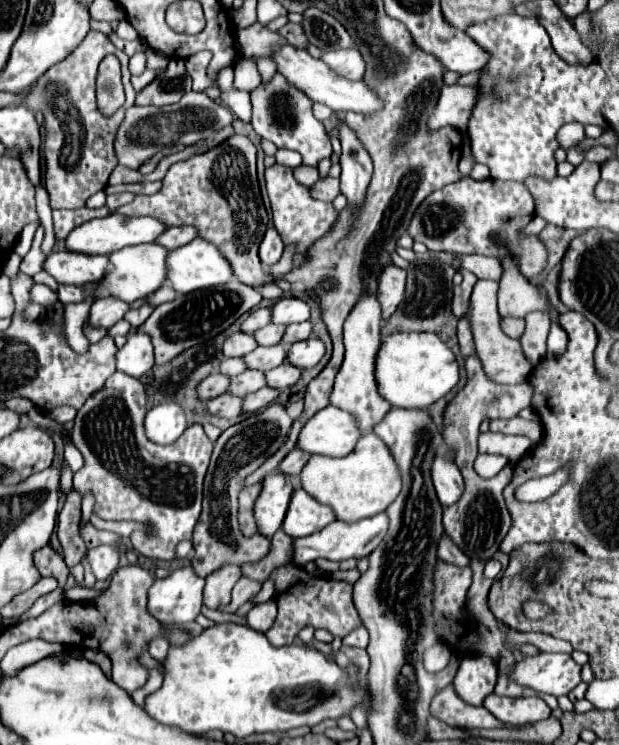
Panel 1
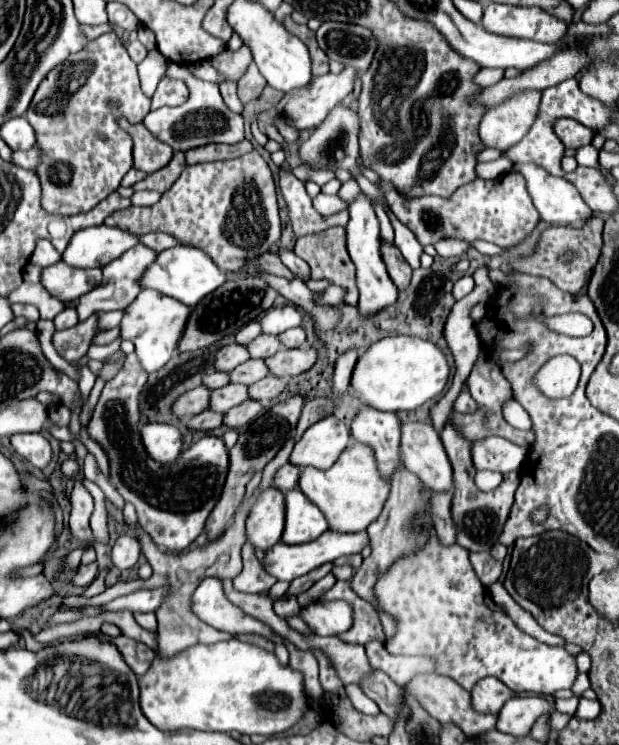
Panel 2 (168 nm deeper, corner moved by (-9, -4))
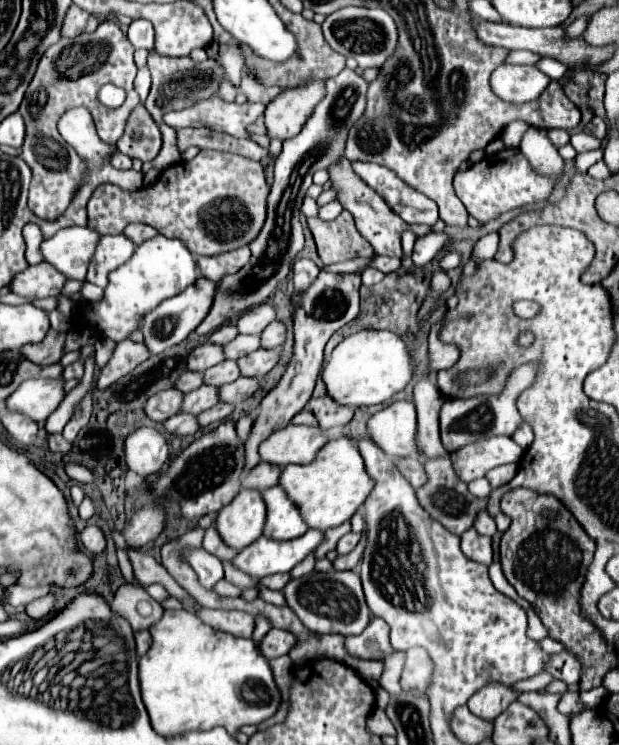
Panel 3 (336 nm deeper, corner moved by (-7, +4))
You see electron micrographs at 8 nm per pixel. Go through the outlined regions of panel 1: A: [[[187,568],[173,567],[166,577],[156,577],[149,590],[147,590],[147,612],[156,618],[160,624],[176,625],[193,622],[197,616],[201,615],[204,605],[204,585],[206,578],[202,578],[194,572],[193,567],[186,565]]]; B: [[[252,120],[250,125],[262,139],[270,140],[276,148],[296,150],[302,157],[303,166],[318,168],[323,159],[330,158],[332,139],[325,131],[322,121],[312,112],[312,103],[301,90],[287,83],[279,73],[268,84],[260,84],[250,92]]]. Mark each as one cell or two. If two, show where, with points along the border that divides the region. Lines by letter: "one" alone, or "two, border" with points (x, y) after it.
A: one
B: one

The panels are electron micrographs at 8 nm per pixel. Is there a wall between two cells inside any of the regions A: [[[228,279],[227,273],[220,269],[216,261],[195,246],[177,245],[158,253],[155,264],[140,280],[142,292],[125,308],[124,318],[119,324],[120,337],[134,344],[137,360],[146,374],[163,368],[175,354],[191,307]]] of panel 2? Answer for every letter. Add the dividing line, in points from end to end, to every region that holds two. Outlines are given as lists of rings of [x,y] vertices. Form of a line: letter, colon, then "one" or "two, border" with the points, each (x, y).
A: two, border (143, 289), (155, 289), (190, 307)

